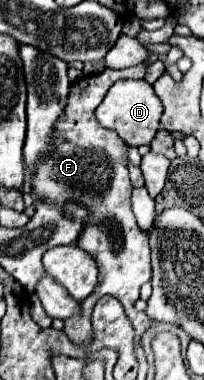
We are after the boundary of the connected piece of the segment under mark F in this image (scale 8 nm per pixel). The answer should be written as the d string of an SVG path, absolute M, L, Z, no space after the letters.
M136 65L128 69L104 69L102 73L88 75L72 83L64 115L56 121L56 127L52 129L54 141L50 145L50 151L36 163L36 169L32 171L32 195L36 199L54 203L58 207L80 205L88 213L76 245L94 257L100 277L96 289L82 301L82 315L66 319L64 333L70 337L70 341L92 341L92 307L104 295L114 295L124 305L134 331L148 331L148 327L152 327L152 317L134 309L134 303L140 297L140 287L150 281L152 265L148 233L136 225L132 213L128 145L114 131L104 129L94 117L94 109L102 103L104 95L116 81L144 79L144 73L146 65Z

